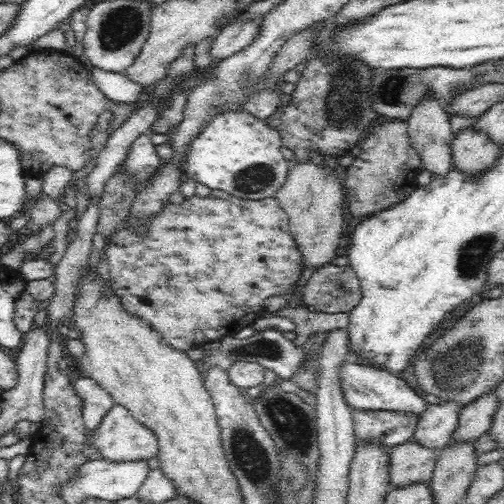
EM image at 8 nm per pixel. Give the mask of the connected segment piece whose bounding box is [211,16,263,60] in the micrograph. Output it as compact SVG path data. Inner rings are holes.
M263 16L245 21L234 21L222 26L220 34L211 42L211 54L215 58L225 59L242 48L250 46L260 34L260 22Z

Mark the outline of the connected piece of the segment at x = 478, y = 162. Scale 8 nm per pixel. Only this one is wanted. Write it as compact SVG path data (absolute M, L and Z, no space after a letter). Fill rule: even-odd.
M464 128L452 141L453 167L466 173L468 177L492 169L498 162L500 154L502 148L497 146L488 134L483 134L474 128Z

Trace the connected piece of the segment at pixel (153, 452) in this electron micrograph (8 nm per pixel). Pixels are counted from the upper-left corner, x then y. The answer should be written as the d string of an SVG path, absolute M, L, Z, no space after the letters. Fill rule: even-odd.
M116 403L102 418L100 426L90 433L90 445L98 448L102 459L114 462L148 461L158 454L158 437L154 432L138 422L125 406Z

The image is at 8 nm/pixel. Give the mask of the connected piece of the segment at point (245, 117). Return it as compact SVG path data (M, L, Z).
M244 109L238 112L217 114L190 144L188 158L184 165L184 176L195 180L197 184L205 184L211 190L220 189L241 199L262 200L275 197L278 189L287 179L289 168L292 166L292 163L283 158L280 152L282 146L278 130L269 126L266 119L254 118Z

